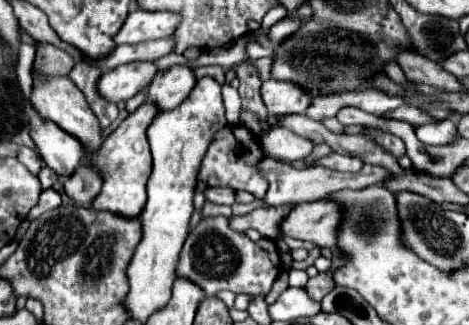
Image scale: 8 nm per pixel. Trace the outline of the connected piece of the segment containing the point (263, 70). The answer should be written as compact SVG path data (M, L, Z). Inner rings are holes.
M258 58L258 60L254 60L254 64L256 64L262 80L270 80L272 78L272 74L270 74L272 72L272 58Z

